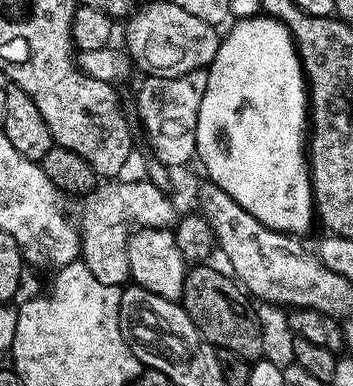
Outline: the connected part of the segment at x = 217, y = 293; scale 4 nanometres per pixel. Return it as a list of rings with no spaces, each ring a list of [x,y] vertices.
[[[206,263],[187,269],[182,306],[209,344],[217,349],[234,350],[234,354],[243,360],[255,362],[265,355],[264,332],[260,329],[260,320],[248,305],[249,297],[245,289],[227,271],[219,272],[212,267],[211,263]]]

